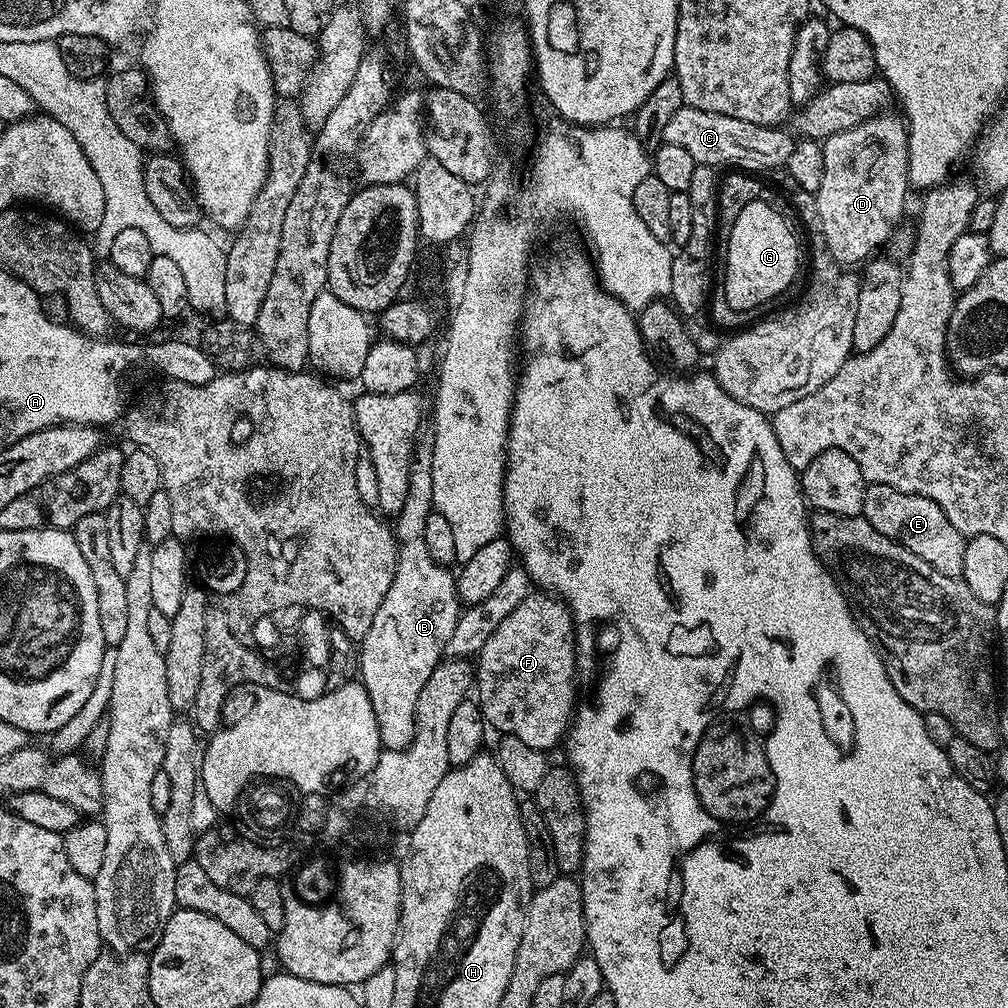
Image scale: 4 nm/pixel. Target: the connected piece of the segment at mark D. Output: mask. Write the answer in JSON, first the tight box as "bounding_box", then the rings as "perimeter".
{"bounding_box":[815,114,910,266],"perimeter":[[[877,114],[823,141],[822,159],[826,163],[822,186],[815,192],[816,205],[826,246],[841,266],[863,265],[875,248],[889,241],[904,212],[904,199],[910,193],[908,130],[899,115],[888,115],[892,114]]]}

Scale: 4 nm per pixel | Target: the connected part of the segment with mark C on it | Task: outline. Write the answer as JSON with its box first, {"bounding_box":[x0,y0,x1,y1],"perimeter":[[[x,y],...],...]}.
{"bounding_box":[662,107,794,174],"perimeter":[[[682,107],[670,122],[666,122],[666,130],[662,137],[663,143],[670,146],[682,146],[682,150],[690,153],[690,158],[698,164],[711,164],[721,166],[725,164],[725,169],[739,170],[749,174],[761,174],[760,172],[772,172],[775,168],[783,169],[790,158],[790,150],[794,143],[793,137],[784,133],[785,129],[780,126],[767,128],[758,126],[754,122],[742,122],[742,118],[730,118],[726,114],[714,114],[706,110],[697,108]]]}

